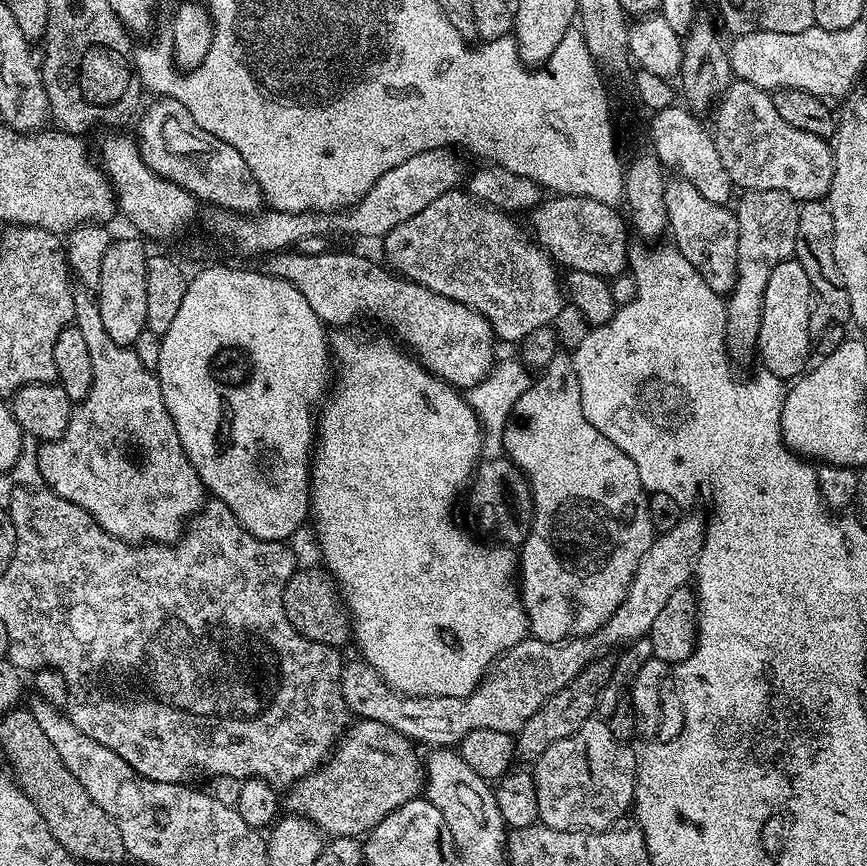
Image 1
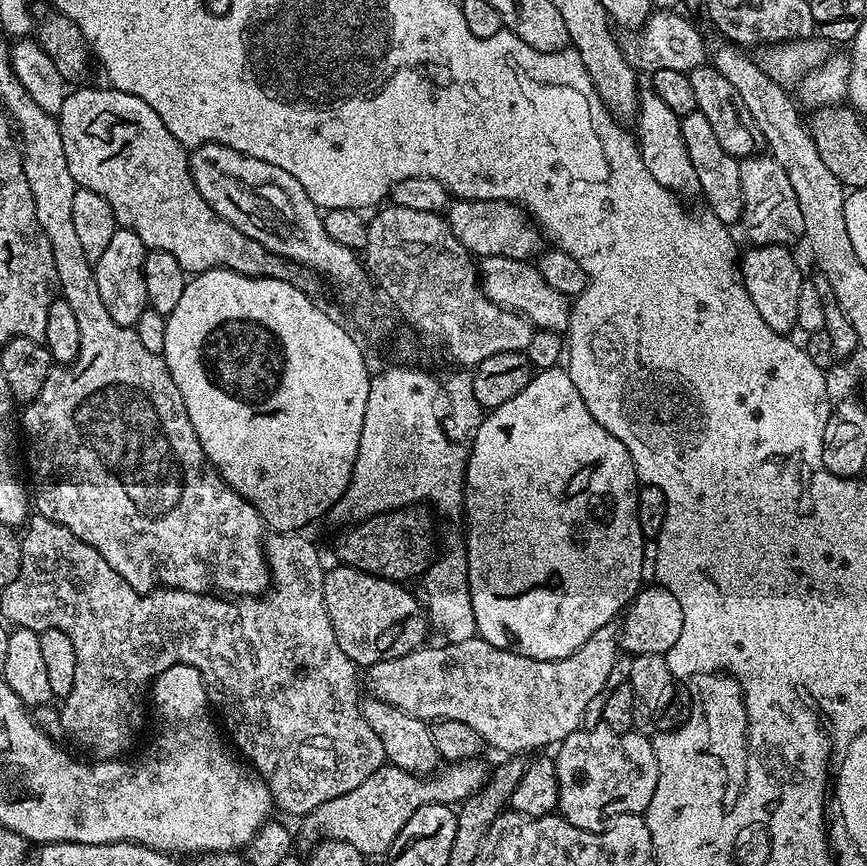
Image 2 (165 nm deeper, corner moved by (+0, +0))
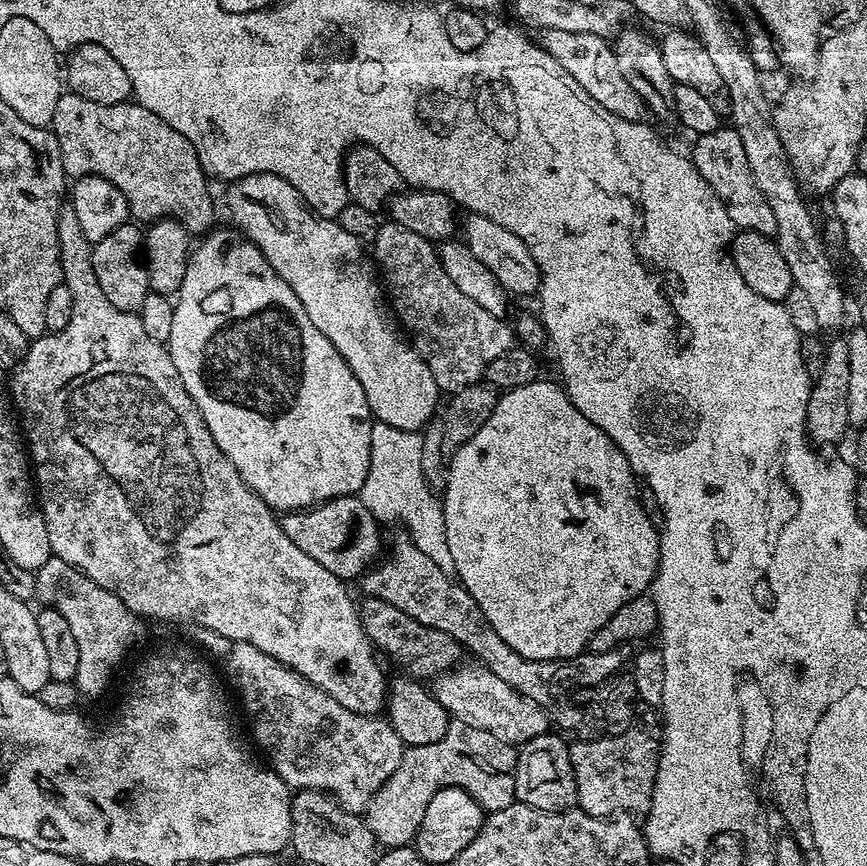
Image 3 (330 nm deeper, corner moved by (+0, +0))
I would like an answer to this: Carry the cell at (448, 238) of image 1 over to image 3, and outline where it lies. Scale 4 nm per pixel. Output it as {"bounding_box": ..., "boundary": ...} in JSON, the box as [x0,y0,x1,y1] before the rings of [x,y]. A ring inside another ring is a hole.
{"bounding_box":[374,222,513,394],"boundary":[[[384,222],[380,225],[374,247],[376,247],[374,260],[382,277],[391,311],[402,325],[403,331],[410,337],[412,347],[426,362],[426,366],[430,366],[430,374],[434,374],[434,382],[440,387],[441,393],[451,394],[457,392],[459,388],[465,388],[467,384],[477,383],[496,358],[513,348],[513,325],[505,322],[501,317],[482,310],[478,302],[466,298],[466,294],[462,294],[462,290],[458,290],[458,286],[450,282],[446,270],[442,270],[438,248],[433,241],[422,238],[397,224]]]}

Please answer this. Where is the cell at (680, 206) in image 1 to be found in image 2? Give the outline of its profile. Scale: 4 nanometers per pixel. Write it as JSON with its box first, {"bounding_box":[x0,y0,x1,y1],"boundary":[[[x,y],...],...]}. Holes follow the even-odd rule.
{"bounding_box":[634,91,701,198],"boundary":[[[641,91],[634,117],[634,139],[646,170],[650,170],[650,174],[662,186],[666,186],[666,190],[676,193],[681,198],[699,197],[701,191],[698,170],[694,170],[690,154],[686,150],[686,142],[682,138],[681,119],[678,114],[674,114],[674,110],[670,110],[670,106],[666,106],[666,102],[662,102],[662,98],[658,98],[656,92]]]}

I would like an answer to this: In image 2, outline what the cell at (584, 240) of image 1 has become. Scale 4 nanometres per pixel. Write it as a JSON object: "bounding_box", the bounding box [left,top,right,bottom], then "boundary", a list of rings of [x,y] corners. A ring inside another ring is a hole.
{"bounding_box":[446,199,542,260],"boundary":[[[455,199],[446,209],[450,230],[469,252],[477,257],[505,256],[515,260],[528,260],[541,251],[542,233],[535,220],[516,204],[505,200]]]}

